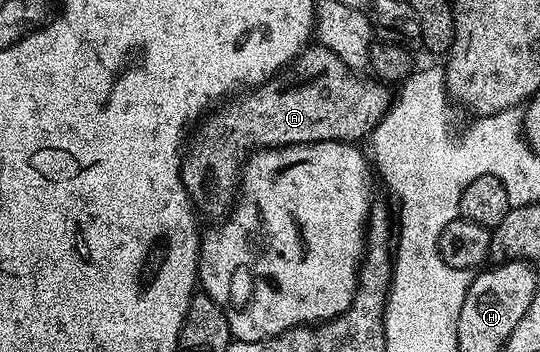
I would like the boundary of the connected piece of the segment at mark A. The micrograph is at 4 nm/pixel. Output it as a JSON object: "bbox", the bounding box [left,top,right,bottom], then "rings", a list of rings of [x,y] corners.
{"bbox":[181,44,391,219],"rings":[[[320,44],[310,45],[302,50],[297,55],[297,61],[292,63],[293,79],[282,90],[277,80],[270,80],[264,86],[242,93],[236,99],[238,102],[234,106],[226,105],[221,108],[226,110],[218,109],[212,116],[206,117],[200,123],[201,131],[198,132],[193,147],[191,142],[181,163],[181,179],[189,189],[194,207],[211,218],[224,219],[234,205],[235,191],[239,186],[243,163],[250,153],[258,148],[298,146],[308,142],[356,143],[361,140],[357,138],[363,137],[364,134],[365,137],[372,135],[373,129],[381,123],[381,117],[390,108],[391,94],[385,91],[388,89],[380,81],[368,82],[367,79],[352,74],[349,68],[351,68],[350,63],[339,60],[339,56],[335,56],[333,50],[328,50],[326,46]]]}

